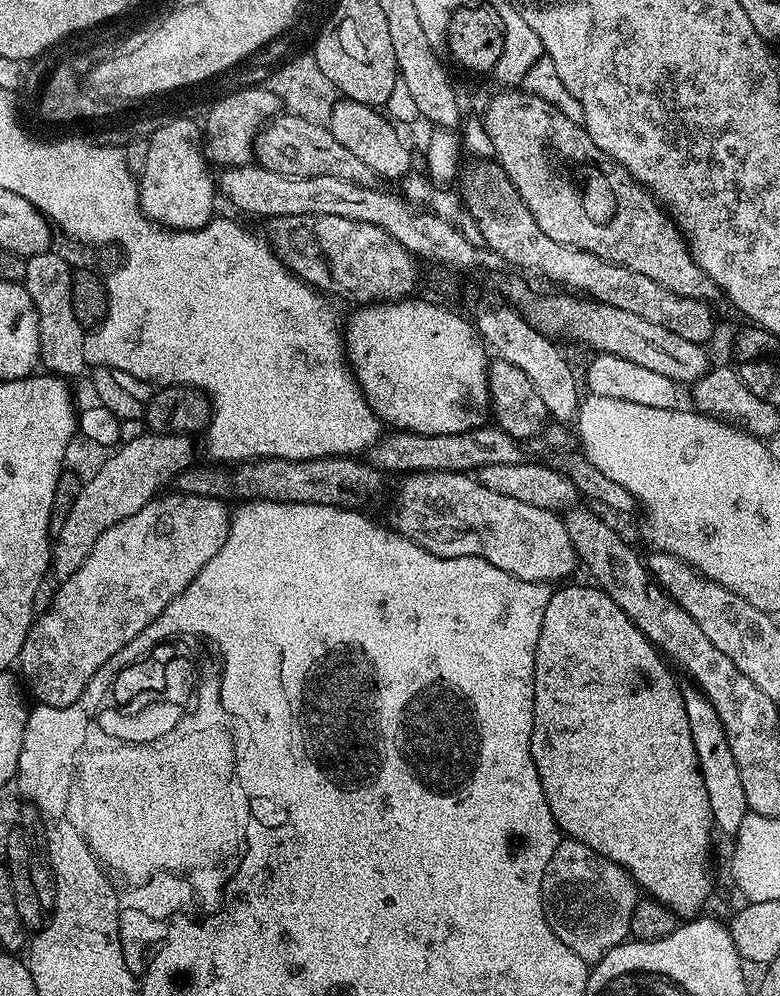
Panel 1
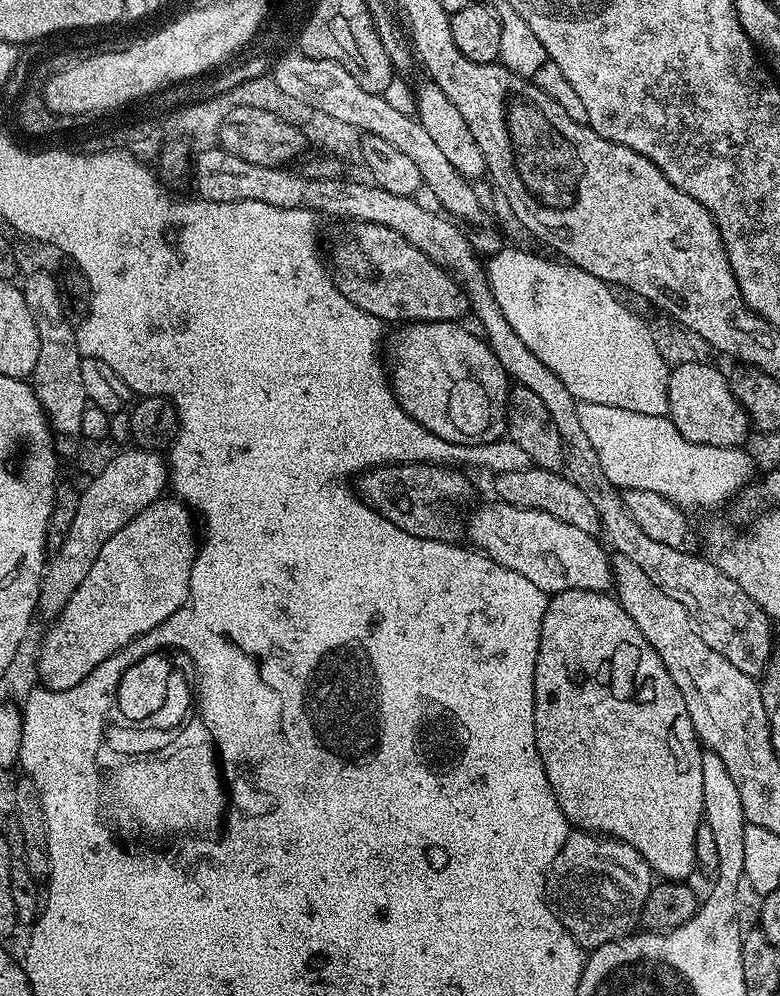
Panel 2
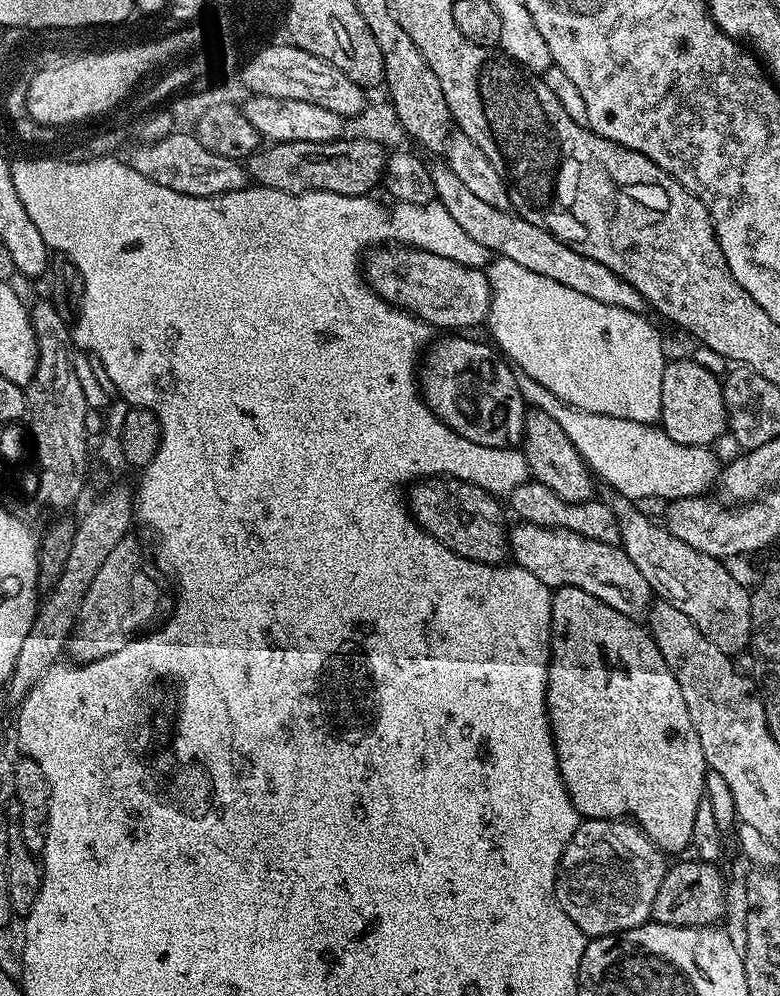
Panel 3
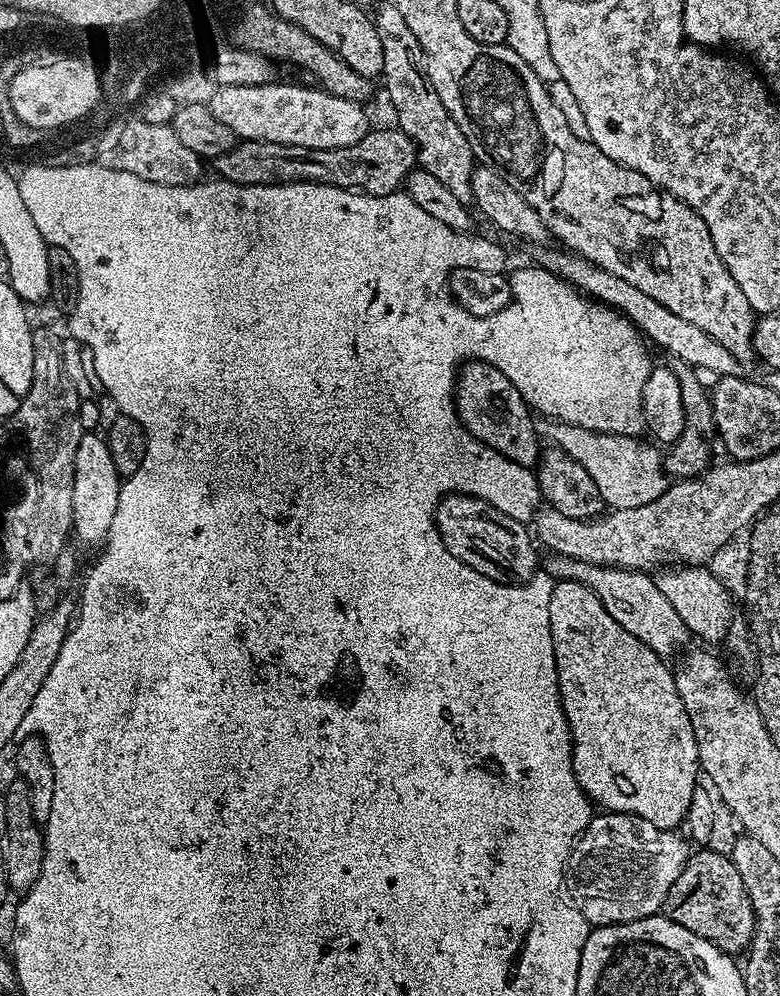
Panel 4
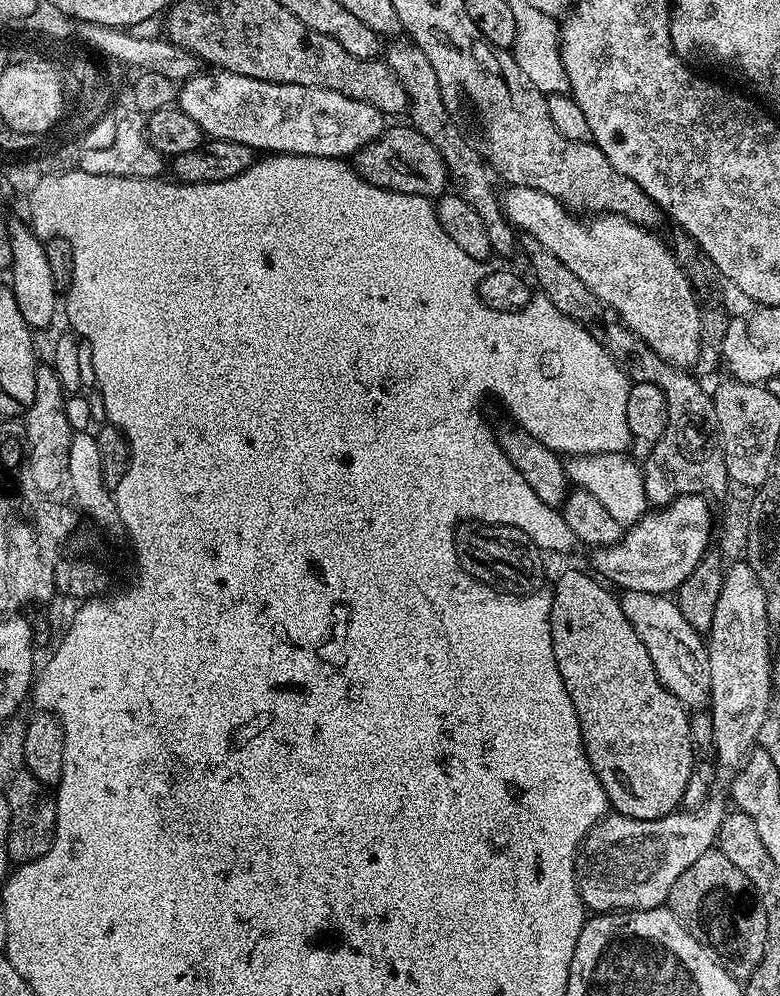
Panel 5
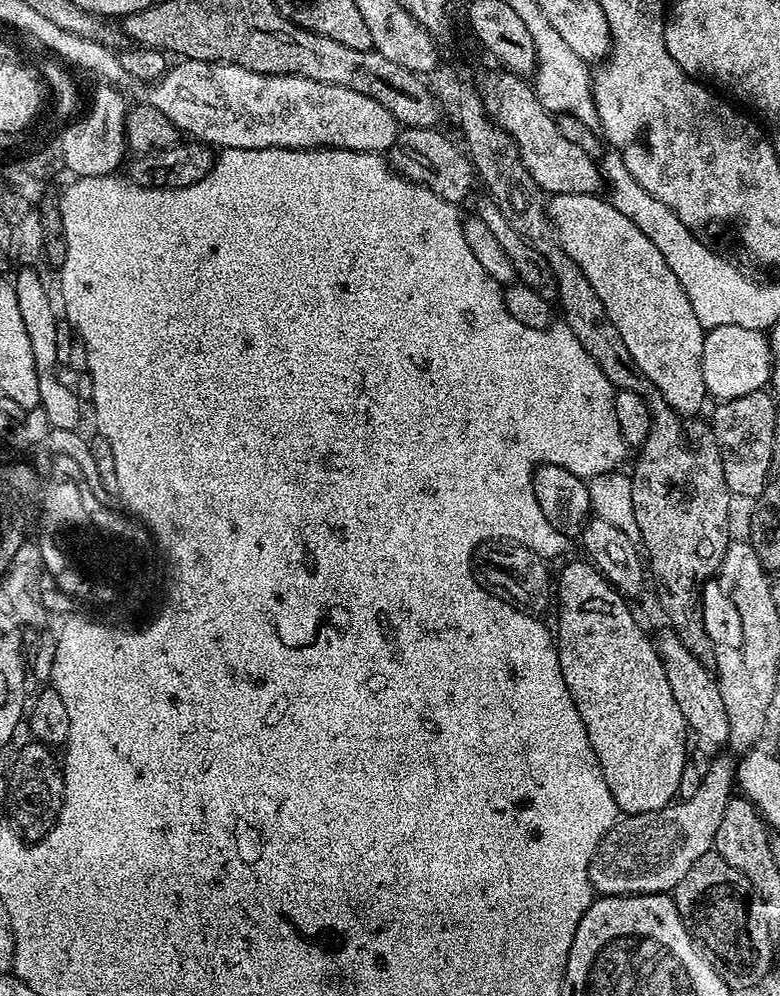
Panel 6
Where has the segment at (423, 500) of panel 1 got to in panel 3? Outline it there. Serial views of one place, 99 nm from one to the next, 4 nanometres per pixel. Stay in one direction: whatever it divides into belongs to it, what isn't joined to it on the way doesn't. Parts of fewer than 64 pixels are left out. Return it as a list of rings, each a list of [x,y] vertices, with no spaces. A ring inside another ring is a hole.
[[[520,522],[517,525],[517,528],[513,527],[510,532],[510,556],[513,561],[516,559],[517,569],[538,578],[538,582],[542,582],[553,590],[558,588],[586,590],[586,594],[594,594],[598,602],[606,602],[606,606],[618,610],[618,614],[626,614],[631,620],[639,621],[647,617],[648,609],[654,603],[652,587],[646,582],[646,578],[642,578],[638,566],[630,562],[630,558],[620,544],[594,542],[573,532],[564,532],[561,528],[543,528],[527,522]]]

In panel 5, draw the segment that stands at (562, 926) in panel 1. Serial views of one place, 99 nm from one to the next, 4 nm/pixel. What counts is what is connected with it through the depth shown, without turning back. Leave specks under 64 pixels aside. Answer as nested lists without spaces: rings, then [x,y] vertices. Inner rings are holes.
[[[713,787],[708,794],[708,803],[705,804],[699,812],[686,812],[683,810],[677,810],[671,812],[669,816],[663,816],[662,818],[654,818],[653,820],[639,820],[638,818],[630,818],[629,816],[609,814],[605,816],[604,819],[598,821],[598,823],[595,824],[593,828],[588,831],[588,835],[585,836],[584,841],[580,843],[580,851],[576,854],[576,893],[579,894],[582,898],[582,902],[584,903],[585,909],[587,909],[587,911],[592,914],[599,914],[601,912],[637,912],[638,910],[646,910],[647,908],[659,909],[661,905],[663,905],[665,901],[667,901],[668,895],[670,894],[670,890],[674,886],[674,882],[678,882],[678,878],[685,872],[685,870],[688,869],[689,866],[693,864],[694,861],[696,861],[696,859],[702,858],[702,854],[706,854],[716,844],[716,835],[718,834],[718,830],[720,829],[720,823],[722,822],[722,818],[724,817],[726,811],[726,805],[723,804],[723,800],[726,800],[725,789],[723,792],[722,789]]]

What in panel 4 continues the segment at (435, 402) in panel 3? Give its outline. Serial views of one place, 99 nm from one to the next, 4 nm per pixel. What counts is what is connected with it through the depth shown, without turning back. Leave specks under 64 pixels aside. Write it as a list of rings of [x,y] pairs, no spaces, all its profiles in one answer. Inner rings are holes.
[[[469,360],[459,365],[454,399],[456,413],[473,438],[501,452],[505,460],[513,460],[521,469],[531,469],[539,461],[542,443],[532,425],[533,413],[514,382],[497,366],[490,366],[485,360]]]

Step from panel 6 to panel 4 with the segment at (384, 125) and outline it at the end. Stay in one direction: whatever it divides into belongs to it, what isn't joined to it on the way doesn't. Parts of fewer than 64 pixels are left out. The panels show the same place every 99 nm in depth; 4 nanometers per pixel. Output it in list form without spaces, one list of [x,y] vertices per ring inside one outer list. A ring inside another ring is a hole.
[[[271,82],[264,85],[228,85],[217,87],[210,97],[210,107],[214,118],[222,122],[240,140],[258,142],[282,142],[286,146],[306,146],[318,150],[334,150],[342,146],[354,146],[370,131],[368,116],[355,100],[338,98],[332,92],[326,92],[319,86],[307,88],[304,84],[278,84]]]

